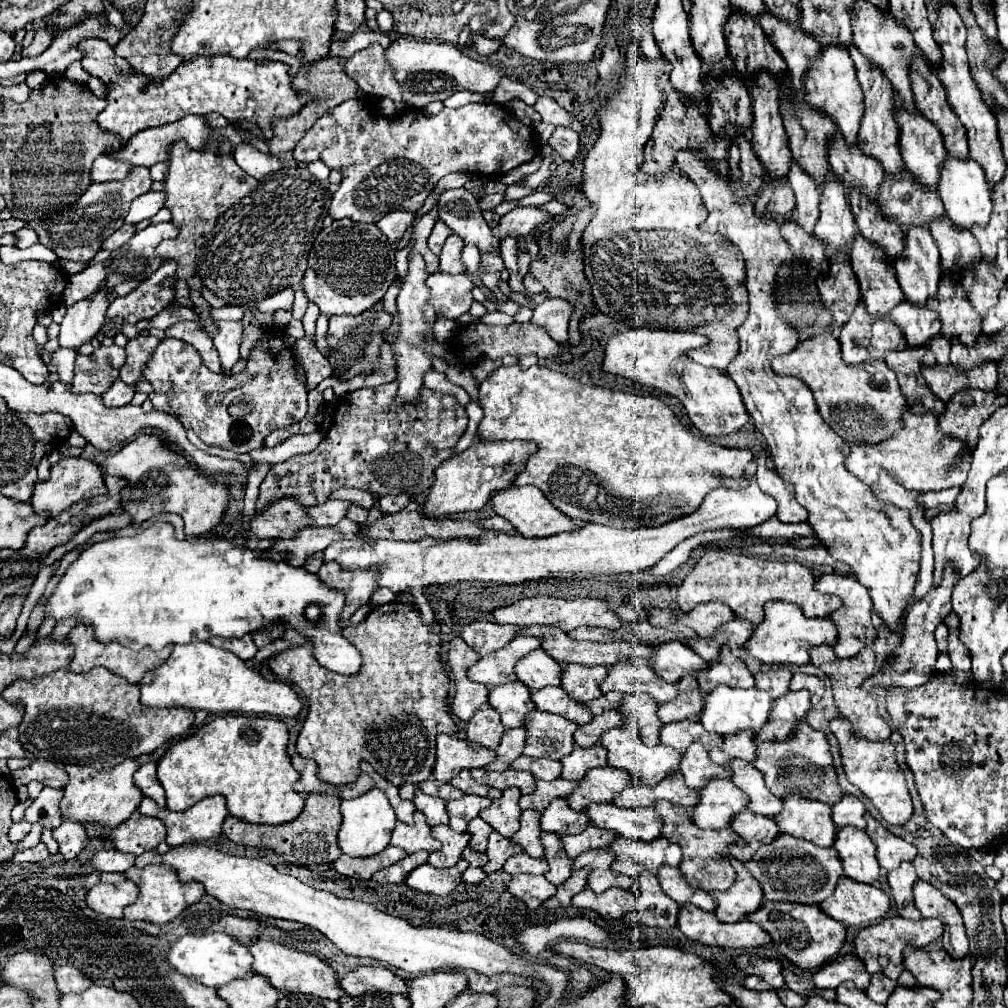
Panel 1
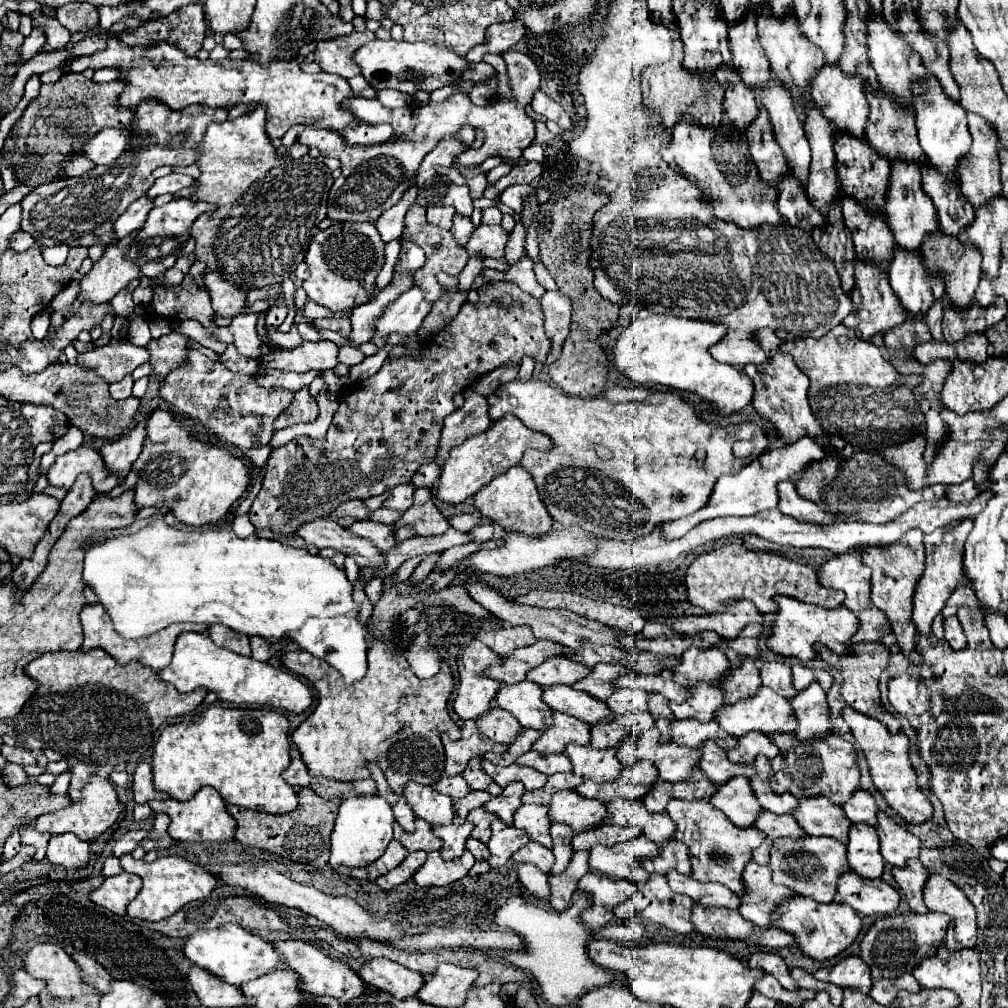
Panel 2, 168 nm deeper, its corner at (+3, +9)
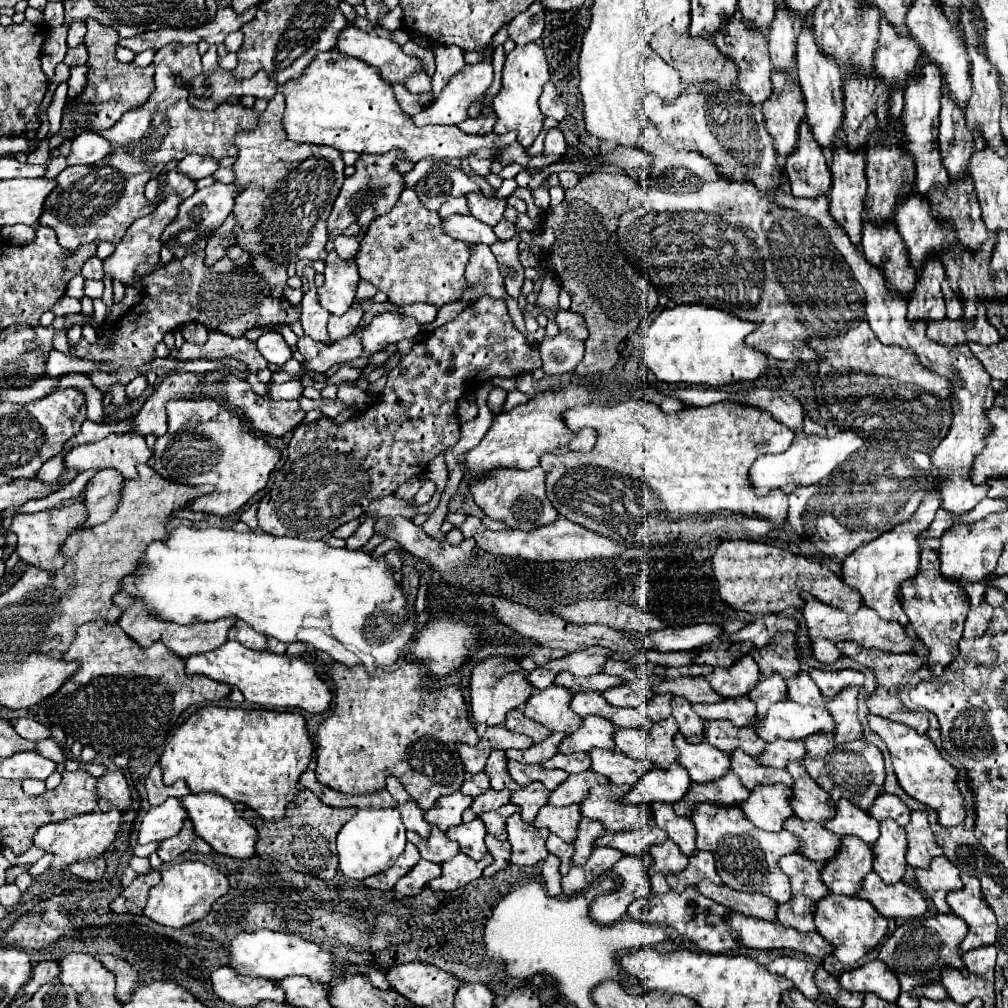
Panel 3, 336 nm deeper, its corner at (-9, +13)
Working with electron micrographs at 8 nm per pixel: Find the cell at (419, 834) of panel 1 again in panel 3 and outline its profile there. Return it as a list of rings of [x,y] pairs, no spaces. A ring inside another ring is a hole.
[[[432,827],[430,839],[420,839],[418,835],[408,831],[408,841],[412,841],[418,847],[420,855],[426,861],[432,861],[432,863],[438,863],[438,865],[452,859],[452,857],[456,857],[460,853],[458,843],[450,841],[438,827]]]

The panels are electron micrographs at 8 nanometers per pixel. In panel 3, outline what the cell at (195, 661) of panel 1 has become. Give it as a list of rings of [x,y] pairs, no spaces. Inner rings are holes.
[[[226,641],[214,651],[200,653],[194,657],[188,657],[186,671],[190,675],[204,673],[206,677],[228,683],[232,687],[238,687],[246,701],[260,705],[260,707],[274,707],[274,709],[302,709],[306,713],[324,713],[330,709],[332,703],[332,691],[330,687],[320,679],[316,669],[304,661],[302,657],[288,657],[288,655],[276,655],[272,651],[252,651],[244,645],[238,645],[238,641]]]

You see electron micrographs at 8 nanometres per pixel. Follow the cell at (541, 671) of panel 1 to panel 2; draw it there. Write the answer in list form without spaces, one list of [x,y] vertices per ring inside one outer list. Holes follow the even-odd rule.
[[[548,657],[542,665],[530,669],[526,673],[528,681],[534,681],[542,687],[550,687],[550,685],[558,685],[558,683],[566,683],[572,685],[574,681],[586,677],[588,667],[584,667],[582,663],[576,663],[568,657]]]

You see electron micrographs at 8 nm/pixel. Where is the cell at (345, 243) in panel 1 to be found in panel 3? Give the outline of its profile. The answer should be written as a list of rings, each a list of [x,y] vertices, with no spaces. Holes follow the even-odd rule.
[[[336,253],[326,255],[326,283],[318,289],[318,299],[324,309],[332,315],[342,315],[350,309],[356,287],[358,287],[358,267],[354,261],[342,261]]]

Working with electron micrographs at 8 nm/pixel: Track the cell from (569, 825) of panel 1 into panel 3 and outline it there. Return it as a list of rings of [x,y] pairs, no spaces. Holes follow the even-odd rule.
[[[594,785],[586,801],[582,801],[582,815],[602,821],[606,831],[632,831],[646,827],[654,815],[648,805],[628,805],[618,801],[630,787]]]

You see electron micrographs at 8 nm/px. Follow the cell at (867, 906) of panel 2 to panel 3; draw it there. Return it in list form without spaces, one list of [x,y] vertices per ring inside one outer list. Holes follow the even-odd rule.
[[[874,871],[864,879],[858,897],[870,901],[874,909],[888,919],[918,919],[928,911],[928,901],[918,889],[902,881],[896,885],[884,885]]]

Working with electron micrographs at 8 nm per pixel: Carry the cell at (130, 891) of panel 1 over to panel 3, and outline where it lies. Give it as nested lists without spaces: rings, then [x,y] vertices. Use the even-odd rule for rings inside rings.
[[[150,871],[146,875],[138,875],[130,887],[126,887],[122,891],[122,895],[110,905],[110,909],[114,913],[134,913],[134,915],[142,915],[142,909],[146,905],[148,899],[148,891],[160,883],[160,873],[158,871]]]

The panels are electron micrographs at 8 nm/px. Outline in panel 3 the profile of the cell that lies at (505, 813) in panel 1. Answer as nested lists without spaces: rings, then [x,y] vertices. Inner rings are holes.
[[[532,783],[528,787],[522,787],[520,791],[512,793],[510,803],[520,805],[522,807],[522,821],[524,823],[532,823],[540,811],[540,807],[544,807],[548,803],[550,791],[542,785],[542,783]]]

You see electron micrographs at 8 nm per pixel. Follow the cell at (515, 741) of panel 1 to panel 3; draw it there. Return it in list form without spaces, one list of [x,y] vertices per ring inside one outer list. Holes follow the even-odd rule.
[[[552,733],[546,741],[538,743],[538,745],[532,745],[530,749],[526,751],[518,751],[518,749],[508,749],[506,751],[506,757],[512,759],[512,761],[518,761],[518,763],[538,763],[542,765],[544,761],[548,761],[550,757],[554,757],[558,753],[558,745],[562,743],[562,739],[566,739],[568,733]]]

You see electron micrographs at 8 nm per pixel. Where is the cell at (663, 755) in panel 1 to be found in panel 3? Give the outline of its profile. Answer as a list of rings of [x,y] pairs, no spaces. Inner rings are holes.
[[[702,741],[682,753],[680,765],[686,767],[686,771],[690,773],[690,779],[694,783],[712,783],[728,773],[730,755],[722,753],[720,749],[714,749],[706,741]]]

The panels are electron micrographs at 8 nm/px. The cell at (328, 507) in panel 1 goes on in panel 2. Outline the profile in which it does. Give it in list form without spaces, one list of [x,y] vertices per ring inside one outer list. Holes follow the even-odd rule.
[[[350,499],[350,501],[340,503],[340,507],[330,513],[332,519],[340,519],[340,517],[346,517],[346,515],[352,515],[356,519],[368,519],[370,509],[366,509],[360,499]]]

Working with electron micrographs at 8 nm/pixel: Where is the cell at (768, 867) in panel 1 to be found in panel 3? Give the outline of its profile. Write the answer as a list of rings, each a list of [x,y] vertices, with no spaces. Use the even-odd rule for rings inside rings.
[[[842,837],[842,853],[826,863],[822,881],[832,893],[858,895],[866,873],[872,871],[872,847],[858,837]]]

